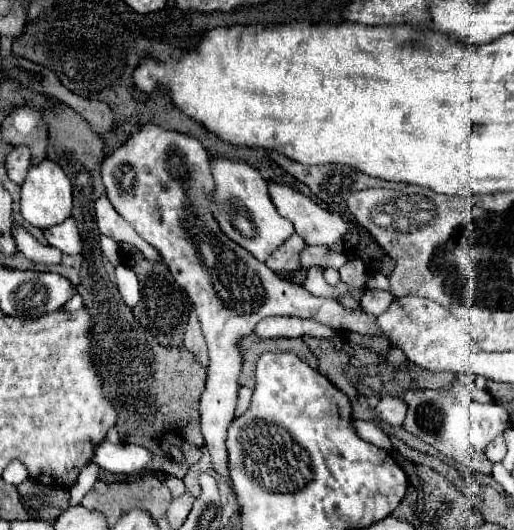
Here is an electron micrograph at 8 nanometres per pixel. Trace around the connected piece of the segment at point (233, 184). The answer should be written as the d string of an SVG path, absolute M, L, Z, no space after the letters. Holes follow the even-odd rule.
M223 156L221 158L211 158L211 162L213 162L211 164L211 174L213 174L213 180L215 180L215 188L213 188L209 206L213 210L213 216L217 218L219 228L223 230L223 234L227 238L231 238L239 246L243 246L259 262L265 262L267 256L295 232L293 224L277 212L277 208L275 208L275 204L271 202L271 196L269 196L269 184L255 168L251 168L249 164L245 164L241 160L231 160L231 158L223 158ZM237 206L245 208L245 212L247 212L247 220L251 222L251 236L243 236L235 228L235 224L229 220L229 214Z

